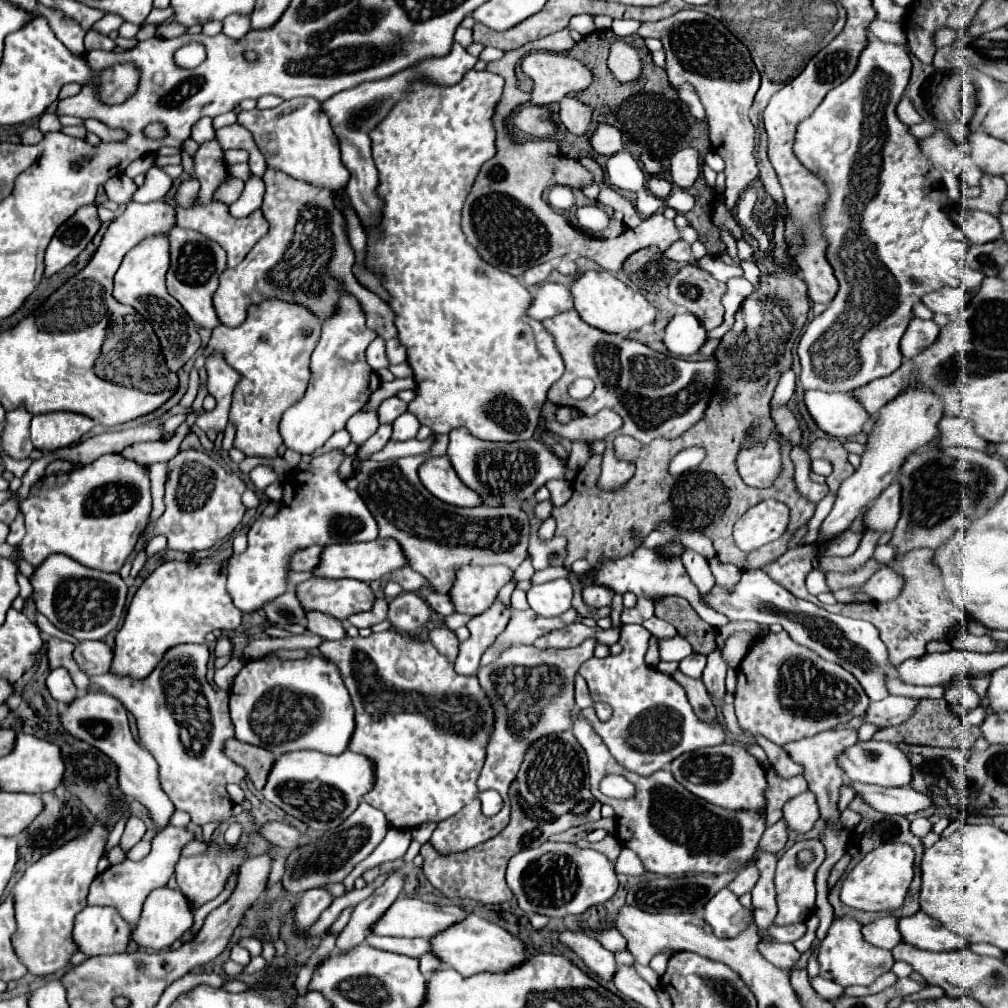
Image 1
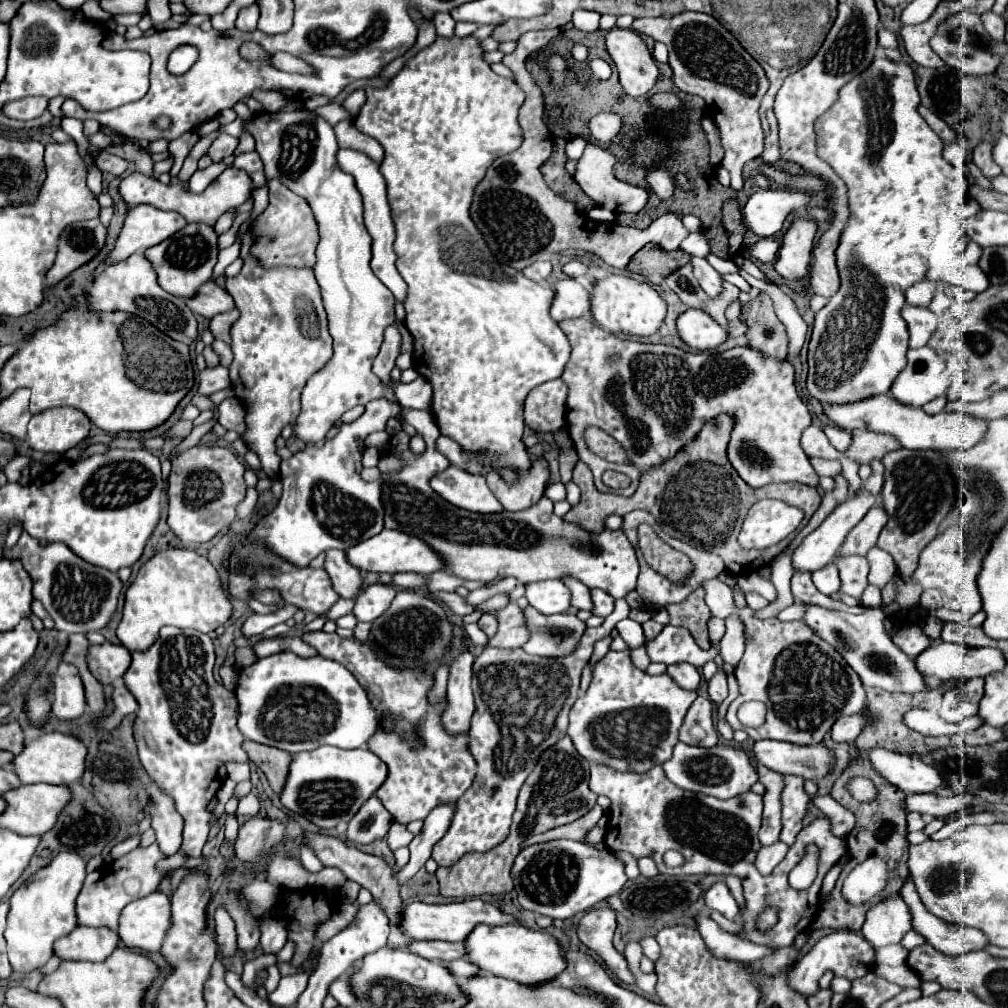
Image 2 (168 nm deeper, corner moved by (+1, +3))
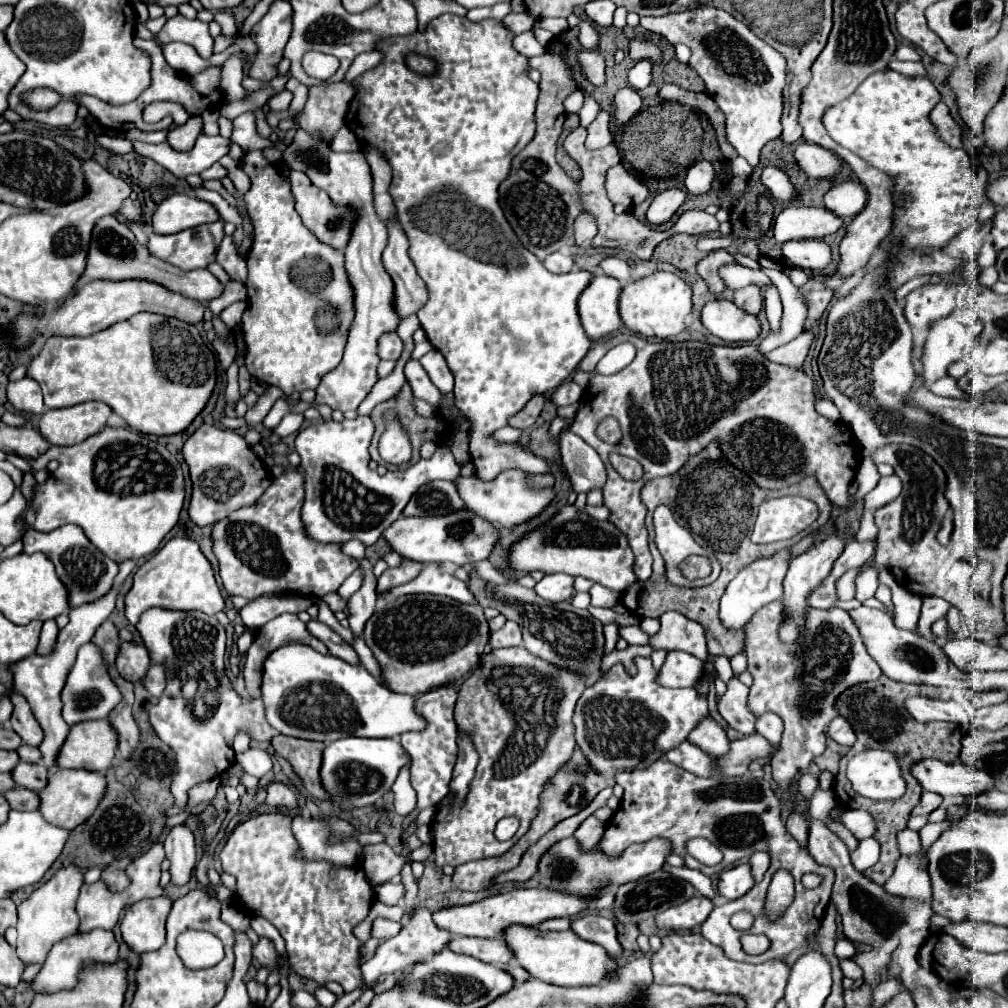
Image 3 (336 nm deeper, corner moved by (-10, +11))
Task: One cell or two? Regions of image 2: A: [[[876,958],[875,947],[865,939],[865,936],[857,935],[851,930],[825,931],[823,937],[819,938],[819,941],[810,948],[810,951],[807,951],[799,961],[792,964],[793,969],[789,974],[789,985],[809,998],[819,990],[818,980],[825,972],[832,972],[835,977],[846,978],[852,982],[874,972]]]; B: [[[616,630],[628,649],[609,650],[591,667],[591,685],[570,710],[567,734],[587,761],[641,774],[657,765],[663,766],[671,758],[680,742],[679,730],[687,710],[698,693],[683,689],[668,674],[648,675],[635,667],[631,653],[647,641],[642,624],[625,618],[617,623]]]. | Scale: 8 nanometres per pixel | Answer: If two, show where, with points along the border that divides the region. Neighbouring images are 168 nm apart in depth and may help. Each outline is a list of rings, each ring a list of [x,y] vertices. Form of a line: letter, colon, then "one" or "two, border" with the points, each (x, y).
A: one
B: one

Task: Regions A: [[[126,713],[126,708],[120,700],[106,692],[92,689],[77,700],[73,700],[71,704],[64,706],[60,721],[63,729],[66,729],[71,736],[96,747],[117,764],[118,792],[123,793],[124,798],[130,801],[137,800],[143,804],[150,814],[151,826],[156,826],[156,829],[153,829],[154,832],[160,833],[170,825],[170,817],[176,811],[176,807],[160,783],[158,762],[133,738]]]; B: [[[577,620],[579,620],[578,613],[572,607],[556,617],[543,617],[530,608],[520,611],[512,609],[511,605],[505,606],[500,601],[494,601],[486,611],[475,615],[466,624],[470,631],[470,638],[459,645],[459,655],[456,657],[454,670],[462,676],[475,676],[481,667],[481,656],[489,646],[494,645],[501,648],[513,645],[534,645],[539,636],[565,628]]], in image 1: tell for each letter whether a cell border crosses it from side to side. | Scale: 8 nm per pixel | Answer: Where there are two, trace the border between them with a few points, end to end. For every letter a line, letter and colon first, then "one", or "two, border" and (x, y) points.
A: one
B: two, border (513, 609), (509, 620), (493, 640), (493, 644)

